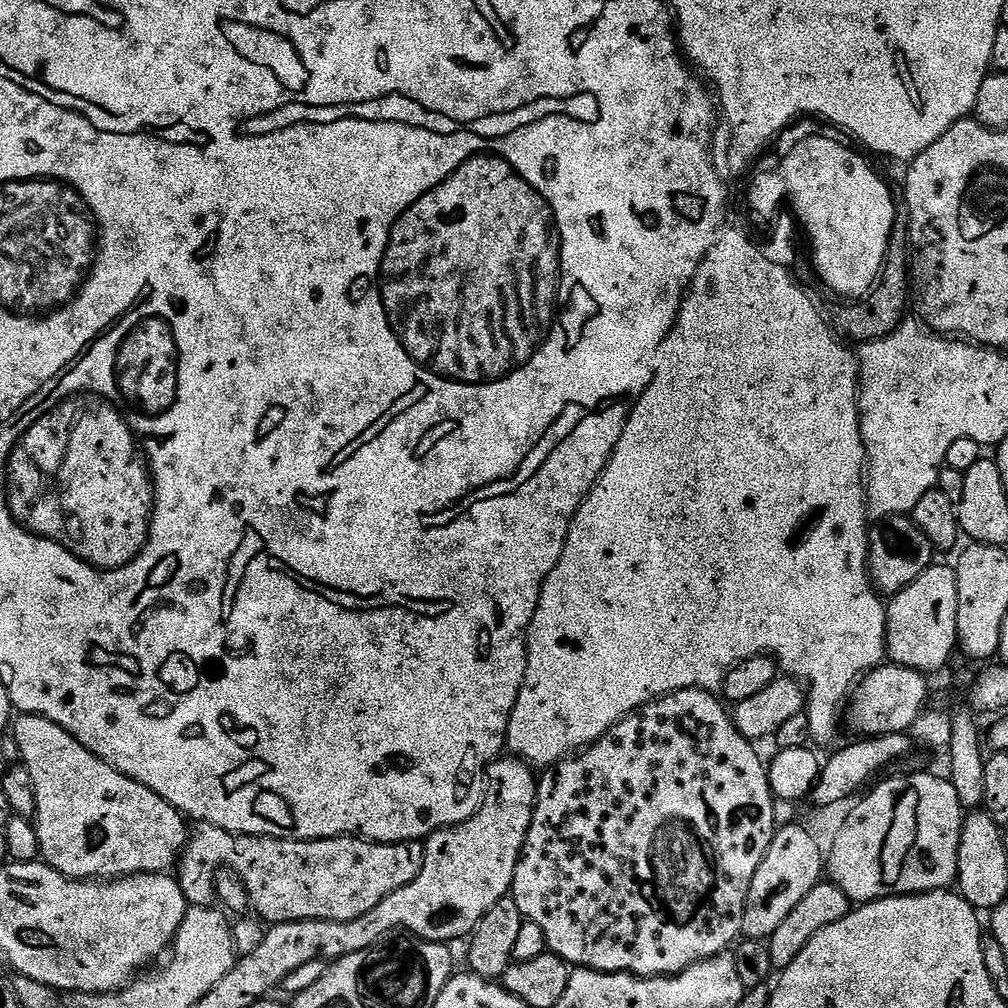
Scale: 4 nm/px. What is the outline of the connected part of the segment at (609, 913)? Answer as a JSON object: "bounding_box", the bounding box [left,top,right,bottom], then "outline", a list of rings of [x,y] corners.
{"bounding_box":[510,688,778,978],"outline":[[[687,688],[686,690],[671,692],[669,696],[662,696],[659,700],[651,700],[648,704],[642,705],[638,711],[632,712],[624,720],[619,720],[601,740],[595,740],[594,743],[588,745],[579,754],[573,755],[571,758],[565,758],[560,763],[552,765],[539,777],[536,785],[534,814],[530,822],[530,830],[526,834],[524,852],[520,856],[520,861],[514,874],[510,899],[518,906],[518,910],[522,913],[525,920],[534,922],[534,926],[542,926],[542,934],[546,934],[548,951],[565,960],[570,966],[589,968],[595,972],[627,972],[630,976],[642,976],[645,978],[650,976],[674,976],[676,973],[686,970],[706,958],[714,958],[719,952],[729,951],[741,939],[744,931],[742,918],[744,917],[744,907],[746,906],[748,891],[750,890],[750,882],[754,882],[754,874],[758,870],[758,866],[762,866],[762,858],[766,858],[766,850],[770,850],[770,842],[776,836],[778,827],[776,809],[778,804],[773,797],[772,787],[768,781],[768,770],[765,761],[760,761],[760,756],[756,753],[757,745],[753,741],[746,739],[736,729],[735,719],[730,715],[729,709],[727,712],[723,708],[725,705],[719,699],[716,701],[716,699],[717,697],[713,693],[704,692],[701,688]]]}

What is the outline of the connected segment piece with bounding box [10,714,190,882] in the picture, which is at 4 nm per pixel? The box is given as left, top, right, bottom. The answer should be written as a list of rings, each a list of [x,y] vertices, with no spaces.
[[[17,715],[10,732],[34,782],[34,823],[43,863],[72,880],[97,882],[141,872],[167,873],[177,867],[190,828],[170,802],[90,754],[82,742],[45,716]]]

